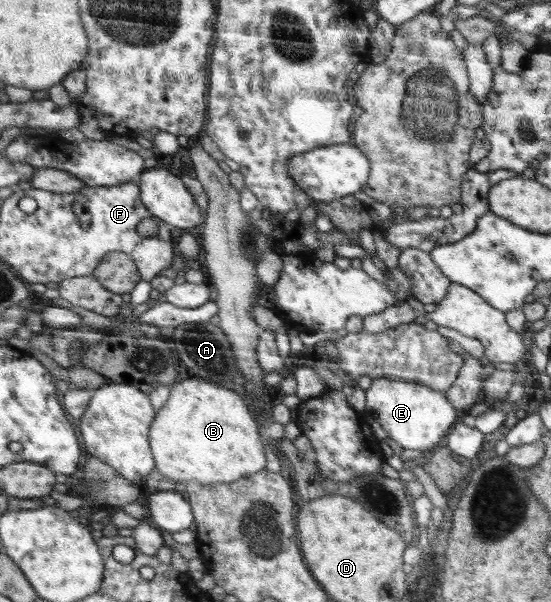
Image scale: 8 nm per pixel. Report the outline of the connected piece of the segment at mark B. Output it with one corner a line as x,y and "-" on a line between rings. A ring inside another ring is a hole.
187,379
185,383
172,387
169,400
158,411
156,423
153,423
152,449
157,459
157,471
175,483
186,485
191,481
209,485
236,482
261,472
261,469
265,470
267,463
259,427
239,391
203,379

